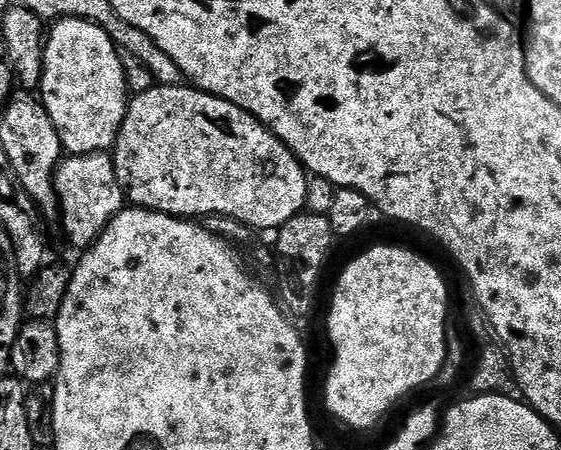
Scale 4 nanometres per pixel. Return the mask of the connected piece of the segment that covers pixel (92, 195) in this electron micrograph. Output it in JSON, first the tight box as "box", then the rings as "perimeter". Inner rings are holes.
{"box":[56,153,126,249],"perimeter":[[[108,153],[65,158],[56,170],[56,197],[62,219],[64,215],[64,231],[79,249],[91,247],[108,222],[126,207],[126,196],[116,179],[116,166]]]}

